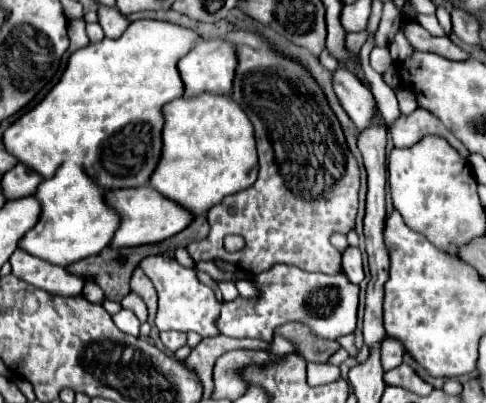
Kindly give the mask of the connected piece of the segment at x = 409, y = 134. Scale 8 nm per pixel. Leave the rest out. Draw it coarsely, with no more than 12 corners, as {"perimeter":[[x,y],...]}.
{"perimeter":[[430,112],[400,116],[390,134],[396,148],[440,136],[464,158],[466,146]]}

